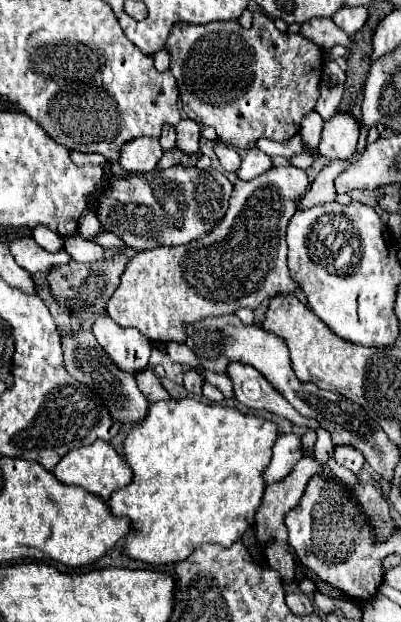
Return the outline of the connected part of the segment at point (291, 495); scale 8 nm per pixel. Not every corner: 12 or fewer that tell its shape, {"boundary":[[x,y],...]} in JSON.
{"boundary":[[316,431],[300,439],[302,459],[266,487],[256,513],[256,539],[272,569],[294,581],[284,515],[308,479],[322,473],[312,453]]}

